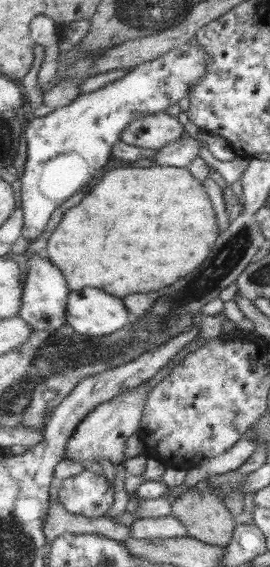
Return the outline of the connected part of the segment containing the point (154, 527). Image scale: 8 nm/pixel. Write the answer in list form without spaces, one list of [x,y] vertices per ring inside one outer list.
[[[173,515],[159,518],[136,518],[129,526],[130,537],[136,539],[173,538],[189,535],[188,528]]]

